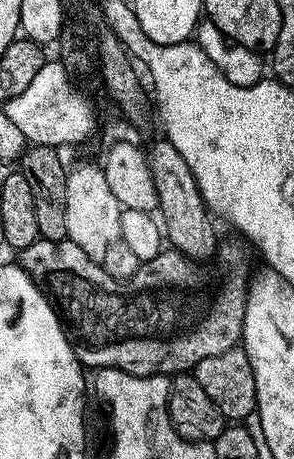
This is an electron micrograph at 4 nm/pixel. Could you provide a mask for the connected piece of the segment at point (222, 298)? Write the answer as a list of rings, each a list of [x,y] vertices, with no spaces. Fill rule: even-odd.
[[[39,237],[32,245],[28,245],[24,250],[17,252],[16,262],[19,267],[25,269],[28,277],[32,277],[34,284],[52,300],[58,318],[62,321],[66,338],[70,340],[74,348],[74,356],[78,358],[79,363],[87,368],[94,367],[93,369],[115,367],[133,375],[165,375],[170,377],[175,373],[189,372],[200,361],[204,361],[204,357],[216,357],[225,351],[233,351],[239,346],[242,338],[242,326],[244,325],[244,313],[246,312],[246,293],[252,278],[250,255],[246,252],[247,244],[242,243],[223,242],[212,260],[212,265],[210,265],[214,267],[208,268],[206,272],[198,271],[199,264],[195,260],[189,259],[187,255],[182,255],[173,249],[163,249],[156,257],[152,257],[147,263],[141,264],[134,278],[129,282],[108,277],[108,273],[103,269],[99,260],[88,257],[88,253],[84,253],[84,249],[80,249],[80,245],[76,245],[67,238],[46,240]]]

